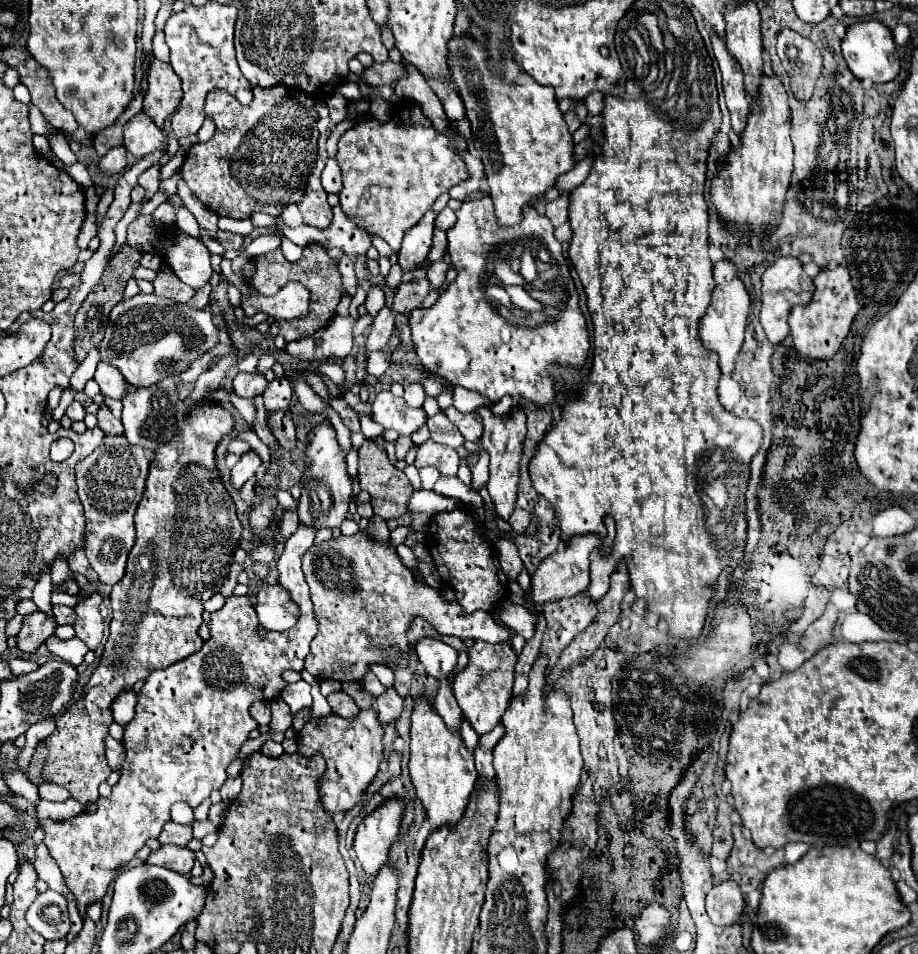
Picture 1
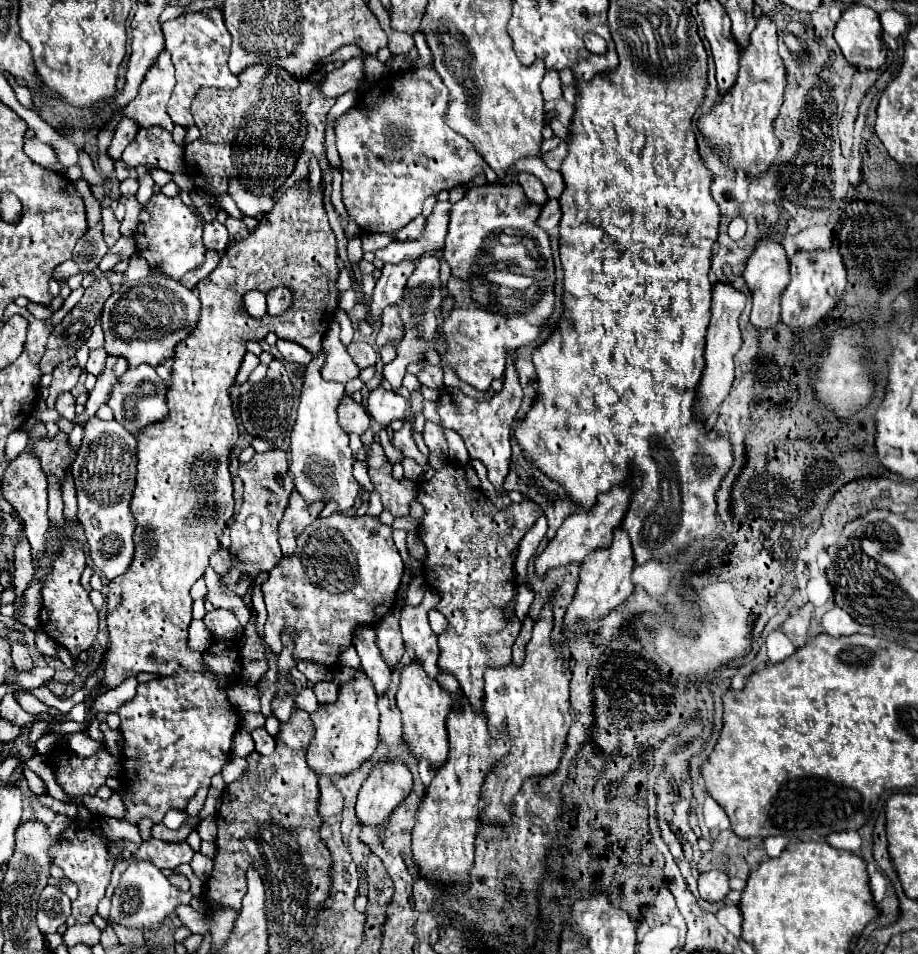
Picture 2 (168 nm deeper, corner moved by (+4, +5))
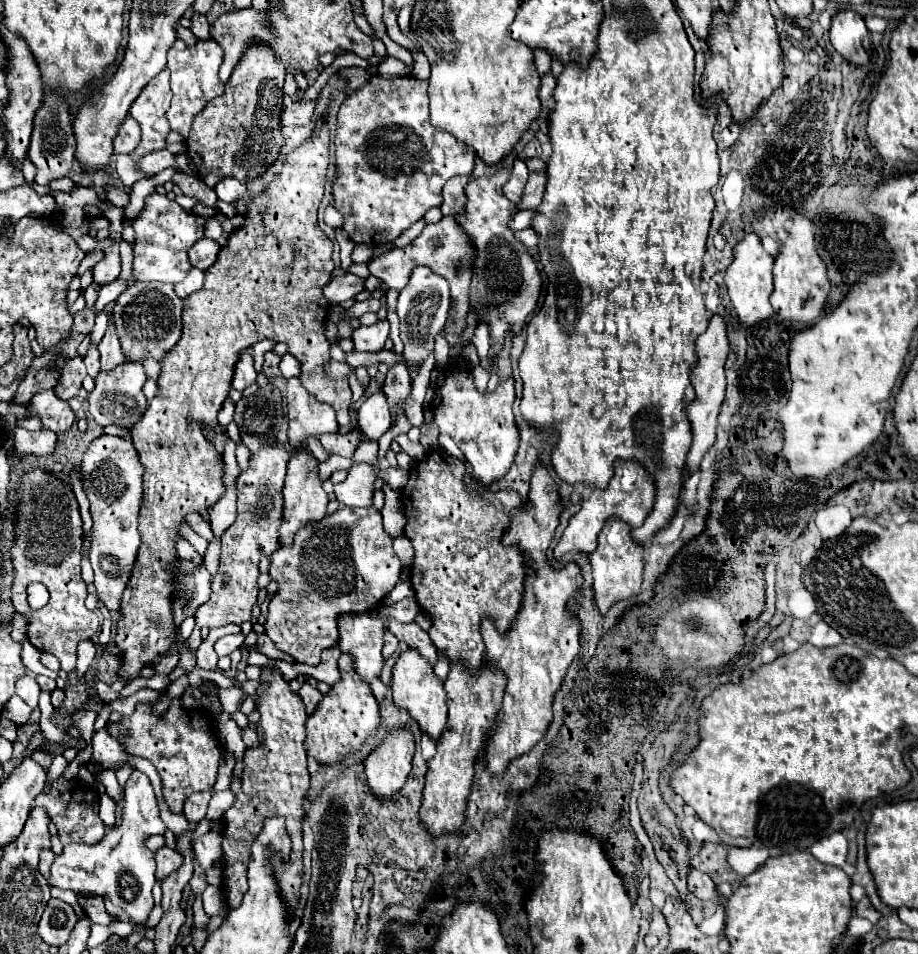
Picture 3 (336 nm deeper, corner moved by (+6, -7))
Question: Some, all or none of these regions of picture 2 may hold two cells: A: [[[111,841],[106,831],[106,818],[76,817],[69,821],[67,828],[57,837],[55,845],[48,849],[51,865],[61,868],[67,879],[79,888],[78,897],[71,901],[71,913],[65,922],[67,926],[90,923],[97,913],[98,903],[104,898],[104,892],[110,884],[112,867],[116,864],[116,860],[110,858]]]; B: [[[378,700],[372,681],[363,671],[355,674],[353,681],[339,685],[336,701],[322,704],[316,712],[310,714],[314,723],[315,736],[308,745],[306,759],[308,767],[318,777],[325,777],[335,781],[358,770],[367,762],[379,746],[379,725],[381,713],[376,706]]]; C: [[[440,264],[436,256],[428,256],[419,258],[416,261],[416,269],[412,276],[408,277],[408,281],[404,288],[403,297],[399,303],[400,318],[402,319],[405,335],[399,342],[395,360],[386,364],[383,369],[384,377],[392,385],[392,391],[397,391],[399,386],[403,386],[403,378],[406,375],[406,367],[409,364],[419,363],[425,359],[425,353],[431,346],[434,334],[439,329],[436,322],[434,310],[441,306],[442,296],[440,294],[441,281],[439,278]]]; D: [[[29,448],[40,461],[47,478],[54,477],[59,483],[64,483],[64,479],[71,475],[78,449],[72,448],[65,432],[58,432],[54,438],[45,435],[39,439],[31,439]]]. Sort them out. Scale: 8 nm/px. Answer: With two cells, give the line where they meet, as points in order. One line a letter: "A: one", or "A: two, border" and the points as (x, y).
A: one
B: one
C: one
D: one

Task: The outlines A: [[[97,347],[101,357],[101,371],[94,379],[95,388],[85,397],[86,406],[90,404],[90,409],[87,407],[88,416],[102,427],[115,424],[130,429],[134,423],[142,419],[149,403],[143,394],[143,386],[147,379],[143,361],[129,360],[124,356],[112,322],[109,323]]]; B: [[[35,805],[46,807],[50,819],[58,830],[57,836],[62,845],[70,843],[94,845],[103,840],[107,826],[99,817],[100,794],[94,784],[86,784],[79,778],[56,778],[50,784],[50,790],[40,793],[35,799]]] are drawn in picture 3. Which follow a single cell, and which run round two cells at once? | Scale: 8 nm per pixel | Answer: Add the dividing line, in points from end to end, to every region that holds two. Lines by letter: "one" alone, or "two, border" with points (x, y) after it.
A: two, border (126, 358), (115, 367), (101, 371)
B: one

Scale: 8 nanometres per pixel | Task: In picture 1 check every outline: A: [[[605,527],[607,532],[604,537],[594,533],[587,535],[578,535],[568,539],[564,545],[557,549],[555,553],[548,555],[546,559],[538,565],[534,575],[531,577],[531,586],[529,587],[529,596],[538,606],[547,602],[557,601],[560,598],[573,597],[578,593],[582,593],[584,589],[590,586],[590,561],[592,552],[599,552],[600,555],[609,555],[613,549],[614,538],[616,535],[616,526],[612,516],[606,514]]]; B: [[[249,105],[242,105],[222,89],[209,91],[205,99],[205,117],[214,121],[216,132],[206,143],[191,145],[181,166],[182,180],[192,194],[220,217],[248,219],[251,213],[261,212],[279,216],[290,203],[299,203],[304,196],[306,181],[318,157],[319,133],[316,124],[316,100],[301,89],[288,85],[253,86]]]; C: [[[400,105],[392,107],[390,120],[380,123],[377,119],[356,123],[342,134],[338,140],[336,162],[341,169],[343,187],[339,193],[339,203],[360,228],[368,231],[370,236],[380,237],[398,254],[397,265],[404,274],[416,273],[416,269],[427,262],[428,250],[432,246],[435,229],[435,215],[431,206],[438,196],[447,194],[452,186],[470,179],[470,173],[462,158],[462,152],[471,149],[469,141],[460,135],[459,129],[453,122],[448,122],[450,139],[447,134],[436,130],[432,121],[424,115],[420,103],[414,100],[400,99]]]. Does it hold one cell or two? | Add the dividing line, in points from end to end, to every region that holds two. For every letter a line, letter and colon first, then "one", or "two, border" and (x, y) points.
A: one
B: one
C: two, border (430, 210), (403, 235), (398, 253)

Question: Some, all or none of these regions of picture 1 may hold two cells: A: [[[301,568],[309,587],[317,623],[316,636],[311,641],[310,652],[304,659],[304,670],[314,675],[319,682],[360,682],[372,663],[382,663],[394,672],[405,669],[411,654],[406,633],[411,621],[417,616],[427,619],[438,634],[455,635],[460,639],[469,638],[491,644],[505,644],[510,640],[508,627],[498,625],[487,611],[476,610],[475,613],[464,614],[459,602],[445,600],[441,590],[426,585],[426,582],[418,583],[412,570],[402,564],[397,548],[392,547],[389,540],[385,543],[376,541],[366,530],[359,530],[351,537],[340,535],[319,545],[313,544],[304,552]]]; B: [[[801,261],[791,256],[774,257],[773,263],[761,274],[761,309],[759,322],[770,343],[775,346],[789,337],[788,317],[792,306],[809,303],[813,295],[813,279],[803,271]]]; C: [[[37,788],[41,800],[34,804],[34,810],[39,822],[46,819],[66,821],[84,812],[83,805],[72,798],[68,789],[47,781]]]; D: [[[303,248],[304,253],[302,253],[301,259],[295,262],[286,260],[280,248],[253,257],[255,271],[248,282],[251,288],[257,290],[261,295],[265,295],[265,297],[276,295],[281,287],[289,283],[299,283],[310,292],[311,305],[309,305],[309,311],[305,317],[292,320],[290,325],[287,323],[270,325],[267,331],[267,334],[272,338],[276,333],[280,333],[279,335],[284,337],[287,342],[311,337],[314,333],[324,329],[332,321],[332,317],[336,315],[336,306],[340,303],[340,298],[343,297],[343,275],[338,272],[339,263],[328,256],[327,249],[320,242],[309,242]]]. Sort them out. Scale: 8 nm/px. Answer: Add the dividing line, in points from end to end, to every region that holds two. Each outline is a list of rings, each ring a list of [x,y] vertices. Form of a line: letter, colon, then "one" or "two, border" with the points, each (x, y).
A: one
B: one
C: two, border (71, 798), (62, 801), (41, 800)
D: one

